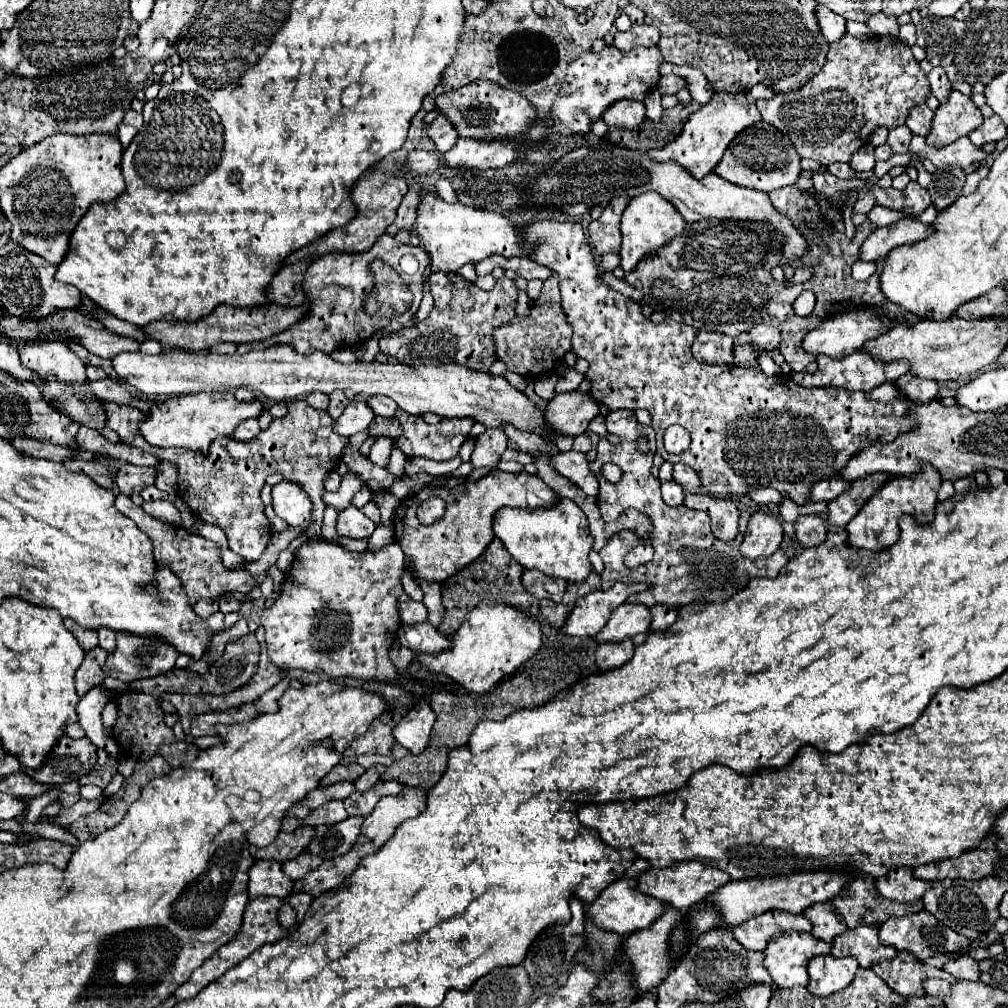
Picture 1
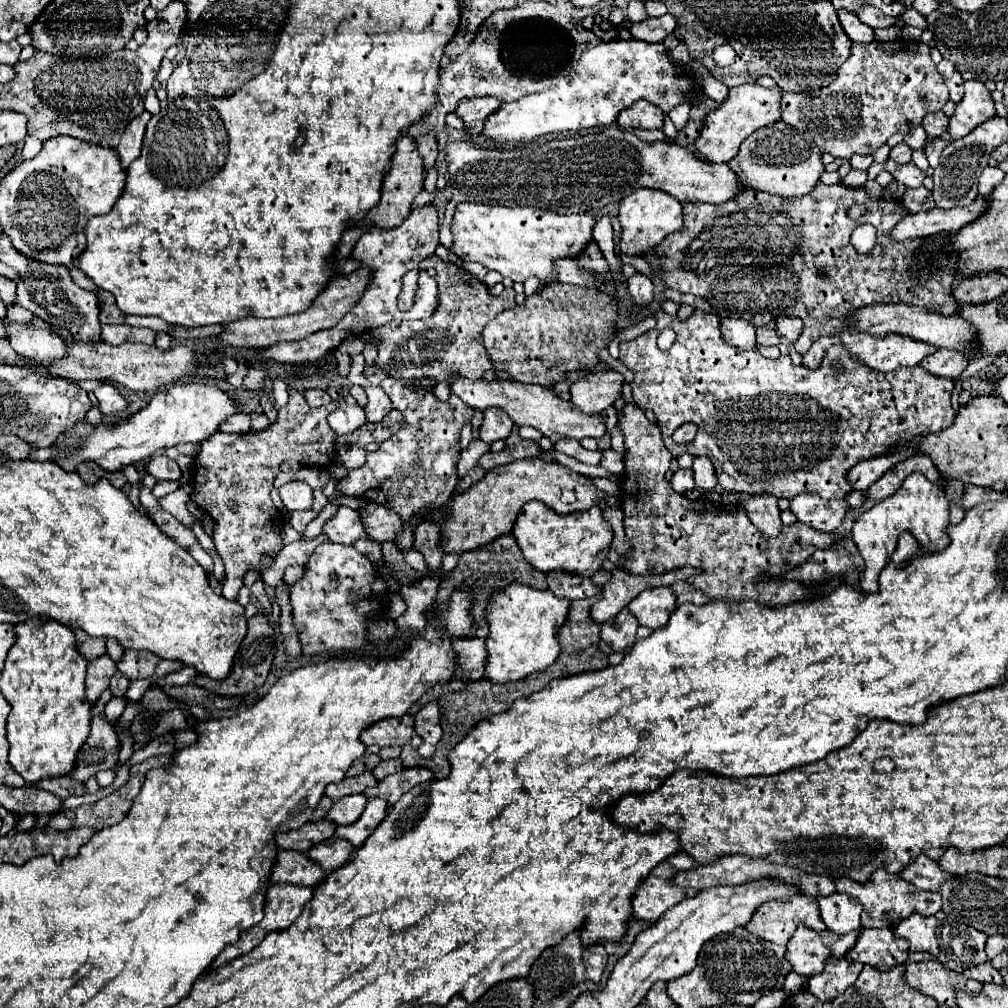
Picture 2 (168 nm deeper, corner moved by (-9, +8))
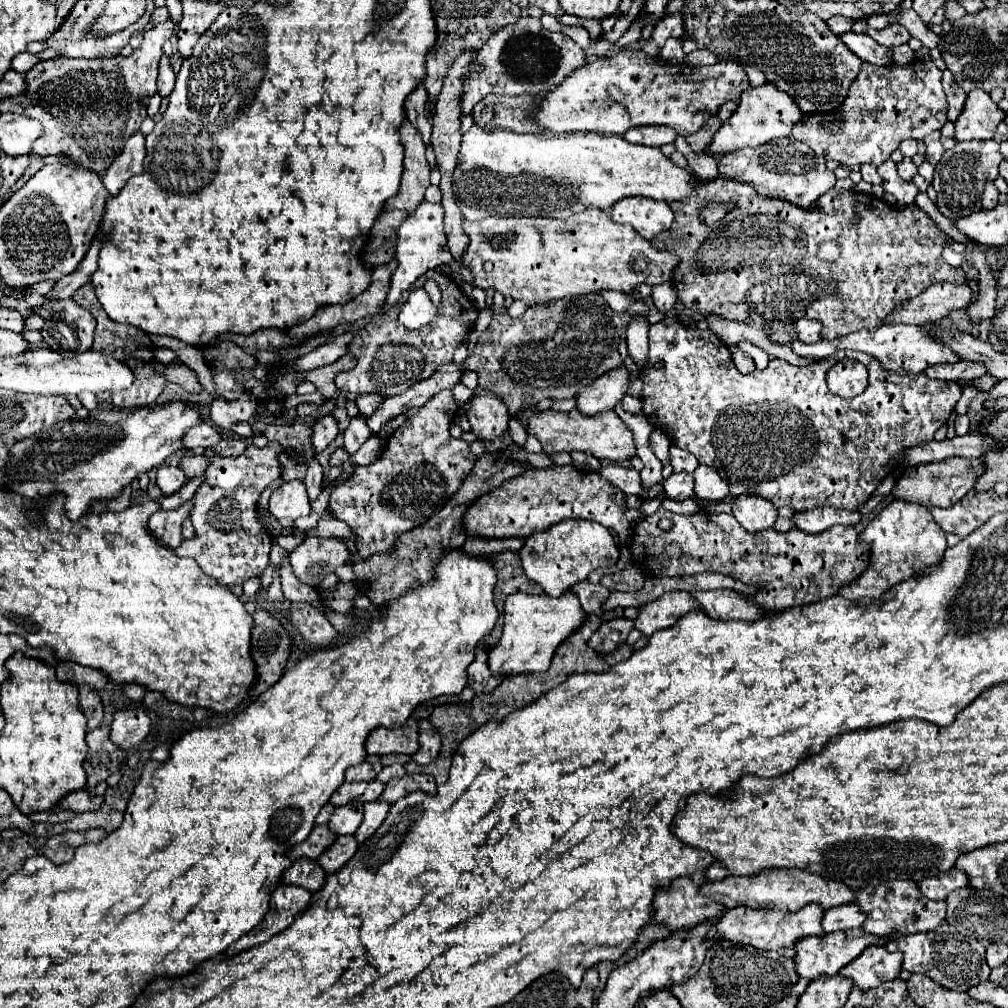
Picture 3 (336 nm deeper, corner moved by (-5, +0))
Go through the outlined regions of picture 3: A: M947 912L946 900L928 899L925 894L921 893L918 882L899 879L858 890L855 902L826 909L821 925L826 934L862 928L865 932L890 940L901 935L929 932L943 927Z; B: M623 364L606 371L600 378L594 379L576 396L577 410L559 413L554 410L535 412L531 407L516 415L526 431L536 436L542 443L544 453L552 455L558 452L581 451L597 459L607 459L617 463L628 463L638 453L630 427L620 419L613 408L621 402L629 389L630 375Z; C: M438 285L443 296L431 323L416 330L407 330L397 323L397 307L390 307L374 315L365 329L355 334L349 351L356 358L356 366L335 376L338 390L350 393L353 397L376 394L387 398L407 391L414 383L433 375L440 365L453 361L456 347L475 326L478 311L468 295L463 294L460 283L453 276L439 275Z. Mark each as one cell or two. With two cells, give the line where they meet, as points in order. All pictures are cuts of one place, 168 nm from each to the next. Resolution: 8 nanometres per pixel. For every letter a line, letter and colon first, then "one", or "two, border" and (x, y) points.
A: two, border (854, 903), (865, 913), (862, 927)
B: two, border (577, 410), (584, 414), (595, 414), (602, 410), (612, 410)
C: one

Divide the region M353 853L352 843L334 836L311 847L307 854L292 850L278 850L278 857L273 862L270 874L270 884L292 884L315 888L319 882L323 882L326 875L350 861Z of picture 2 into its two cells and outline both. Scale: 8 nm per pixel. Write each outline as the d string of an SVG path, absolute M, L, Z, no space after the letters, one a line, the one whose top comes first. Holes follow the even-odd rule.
M333 836L311 847L307 852L307 857L309 857L310 861L315 862L317 866L321 867L321 870L325 870L330 874L330 872L339 869L339 867L350 861L353 853L352 843Z
M278 850L278 857L273 862L270 884L292 884L315 888L323 882L328 873L321 870L307 854L292 850Z

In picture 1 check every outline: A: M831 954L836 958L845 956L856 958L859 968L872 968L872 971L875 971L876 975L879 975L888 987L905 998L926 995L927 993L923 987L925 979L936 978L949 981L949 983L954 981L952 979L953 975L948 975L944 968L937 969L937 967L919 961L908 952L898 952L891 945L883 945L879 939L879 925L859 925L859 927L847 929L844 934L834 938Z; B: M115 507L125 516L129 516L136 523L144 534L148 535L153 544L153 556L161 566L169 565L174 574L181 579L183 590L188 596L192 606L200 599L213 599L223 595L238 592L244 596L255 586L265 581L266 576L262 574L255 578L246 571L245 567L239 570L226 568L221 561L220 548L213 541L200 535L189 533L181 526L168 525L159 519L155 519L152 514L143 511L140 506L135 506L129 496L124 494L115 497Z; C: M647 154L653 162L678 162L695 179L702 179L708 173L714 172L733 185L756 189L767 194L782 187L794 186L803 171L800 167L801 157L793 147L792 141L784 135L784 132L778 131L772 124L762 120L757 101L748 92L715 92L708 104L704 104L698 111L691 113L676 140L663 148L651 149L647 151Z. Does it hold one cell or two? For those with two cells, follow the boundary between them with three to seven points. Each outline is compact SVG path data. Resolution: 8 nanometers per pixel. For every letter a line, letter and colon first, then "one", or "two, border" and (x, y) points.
A: two, border (899, 952), (890, 959), (876, 962), (871, 967)
B: one
C: two, border (761, 120), (744, 128), (728, 144), (721, 158), (712, 169), (713, 171)

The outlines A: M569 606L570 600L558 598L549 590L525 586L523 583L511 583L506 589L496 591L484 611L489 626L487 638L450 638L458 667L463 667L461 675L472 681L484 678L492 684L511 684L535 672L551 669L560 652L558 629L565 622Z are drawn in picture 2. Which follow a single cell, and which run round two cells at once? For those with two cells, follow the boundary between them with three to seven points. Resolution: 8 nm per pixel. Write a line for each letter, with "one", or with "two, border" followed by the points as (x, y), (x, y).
A: two, border (484, 640), (486, 654), (483, 665), (483, 677)

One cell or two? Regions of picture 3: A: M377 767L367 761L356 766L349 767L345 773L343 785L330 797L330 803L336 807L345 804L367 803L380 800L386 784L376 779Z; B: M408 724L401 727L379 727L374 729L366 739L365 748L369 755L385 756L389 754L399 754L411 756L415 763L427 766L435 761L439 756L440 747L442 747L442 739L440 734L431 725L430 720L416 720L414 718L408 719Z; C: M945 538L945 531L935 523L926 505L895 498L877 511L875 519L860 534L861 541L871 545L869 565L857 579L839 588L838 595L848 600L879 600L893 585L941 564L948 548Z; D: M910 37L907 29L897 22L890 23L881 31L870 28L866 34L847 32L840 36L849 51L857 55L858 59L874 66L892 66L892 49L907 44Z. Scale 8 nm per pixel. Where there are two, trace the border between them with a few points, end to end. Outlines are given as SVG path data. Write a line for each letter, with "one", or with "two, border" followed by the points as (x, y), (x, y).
A: two, border (375, 779), (360, 780), (346, 782)
B: two, border (418, 720), (418, 748), (411, 756)
C: one
D: two, border (866, 34), (876, 42), (891, 49)

